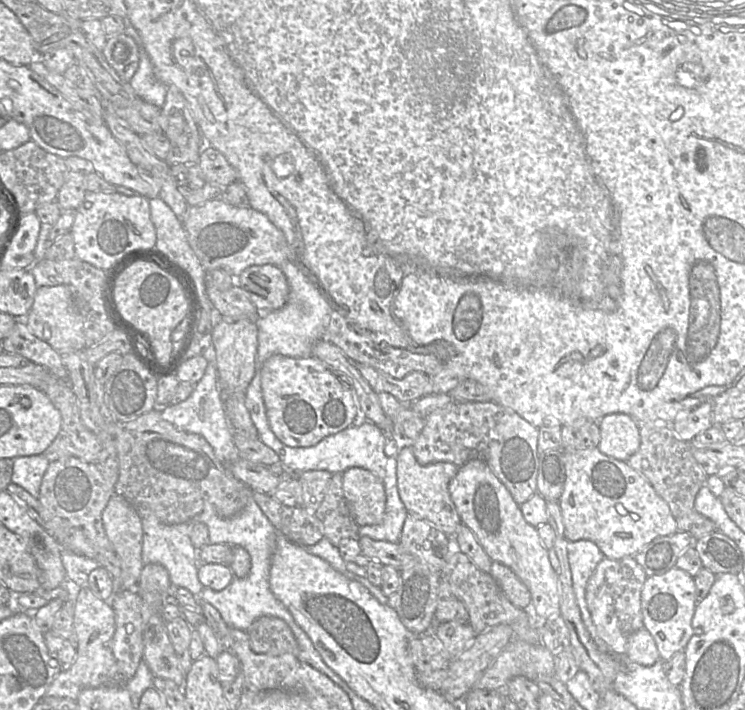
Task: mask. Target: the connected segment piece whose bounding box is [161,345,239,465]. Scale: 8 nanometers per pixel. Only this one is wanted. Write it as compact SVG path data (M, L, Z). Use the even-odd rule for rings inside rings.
M211 345L202 356L209 362L203 377L194 385L193 392L183 402L175 405L167 405L161 410L164 420L171 423L177 429L202 436L211 445L216 457L226 465L231 465L239 458L238 450L233 442L229 430L223 402L221 399L217 368L215 366L215 349Z

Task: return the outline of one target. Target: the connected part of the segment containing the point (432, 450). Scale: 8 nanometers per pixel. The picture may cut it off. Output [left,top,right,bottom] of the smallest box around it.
[412,401,539,505]

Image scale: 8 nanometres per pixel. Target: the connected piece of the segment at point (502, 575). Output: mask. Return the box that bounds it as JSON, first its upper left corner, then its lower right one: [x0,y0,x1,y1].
[488,561,531,609]

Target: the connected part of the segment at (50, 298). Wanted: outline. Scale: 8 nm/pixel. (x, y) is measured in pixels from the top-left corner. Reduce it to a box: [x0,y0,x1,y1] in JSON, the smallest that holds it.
[25,285,85,353]

